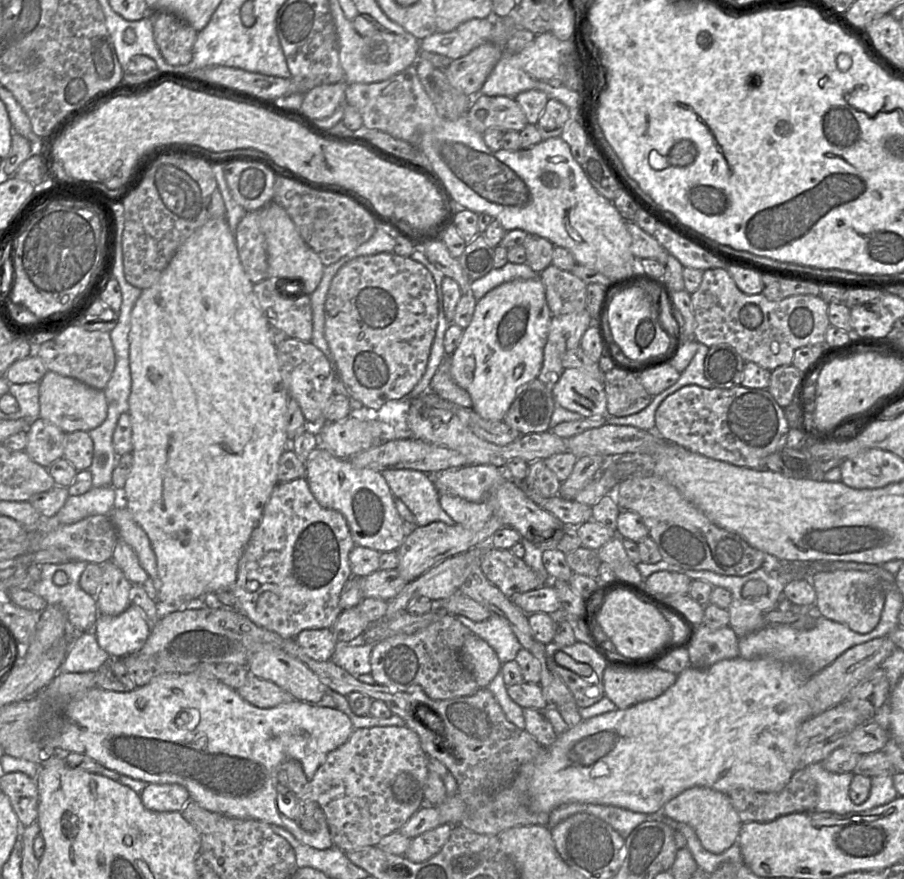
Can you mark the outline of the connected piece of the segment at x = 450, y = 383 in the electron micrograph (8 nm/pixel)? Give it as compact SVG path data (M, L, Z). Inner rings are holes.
M446 353L431 380L429 390L454 404L462 407L472 407L469 393L458 386L451 376L451 355Z

